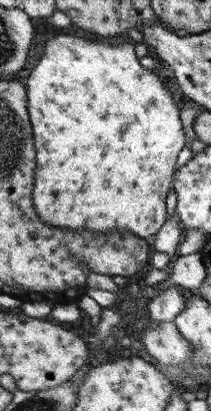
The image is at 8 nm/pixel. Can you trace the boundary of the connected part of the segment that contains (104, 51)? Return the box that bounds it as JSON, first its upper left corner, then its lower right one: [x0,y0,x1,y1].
[26,34,184,241]

